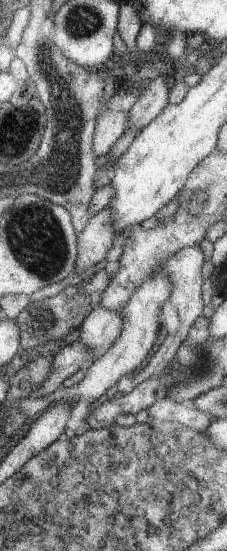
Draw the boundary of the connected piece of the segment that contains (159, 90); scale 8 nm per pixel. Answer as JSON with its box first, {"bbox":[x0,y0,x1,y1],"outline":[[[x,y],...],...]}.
{"bbox":[129,77,169,129],"outline":[[[168,77],[154,78],[130,108],[129,129],[147,126],[169,103]]]}

